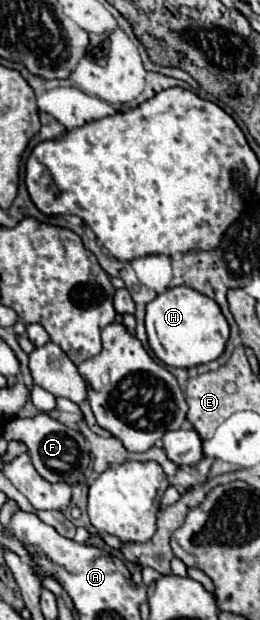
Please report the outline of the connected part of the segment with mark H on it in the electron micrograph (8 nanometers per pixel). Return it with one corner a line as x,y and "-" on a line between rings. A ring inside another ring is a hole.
189,286
169,288
151,300
147,304
145,328
155,356
173,368
193,368
217,360
229,340
229,324
217,302

